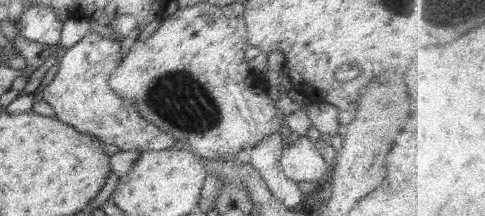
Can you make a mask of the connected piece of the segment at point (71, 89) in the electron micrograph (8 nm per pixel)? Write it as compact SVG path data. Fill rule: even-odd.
M98 32L84 36L57 58L55 69L41 89L43 100L51 105L54 115L82 135L94 136L102 143L120 147L122 151L142 153L175 149L177 140L148 121L133 103L118 95L109 84L109 77L122 60L120 43Z

